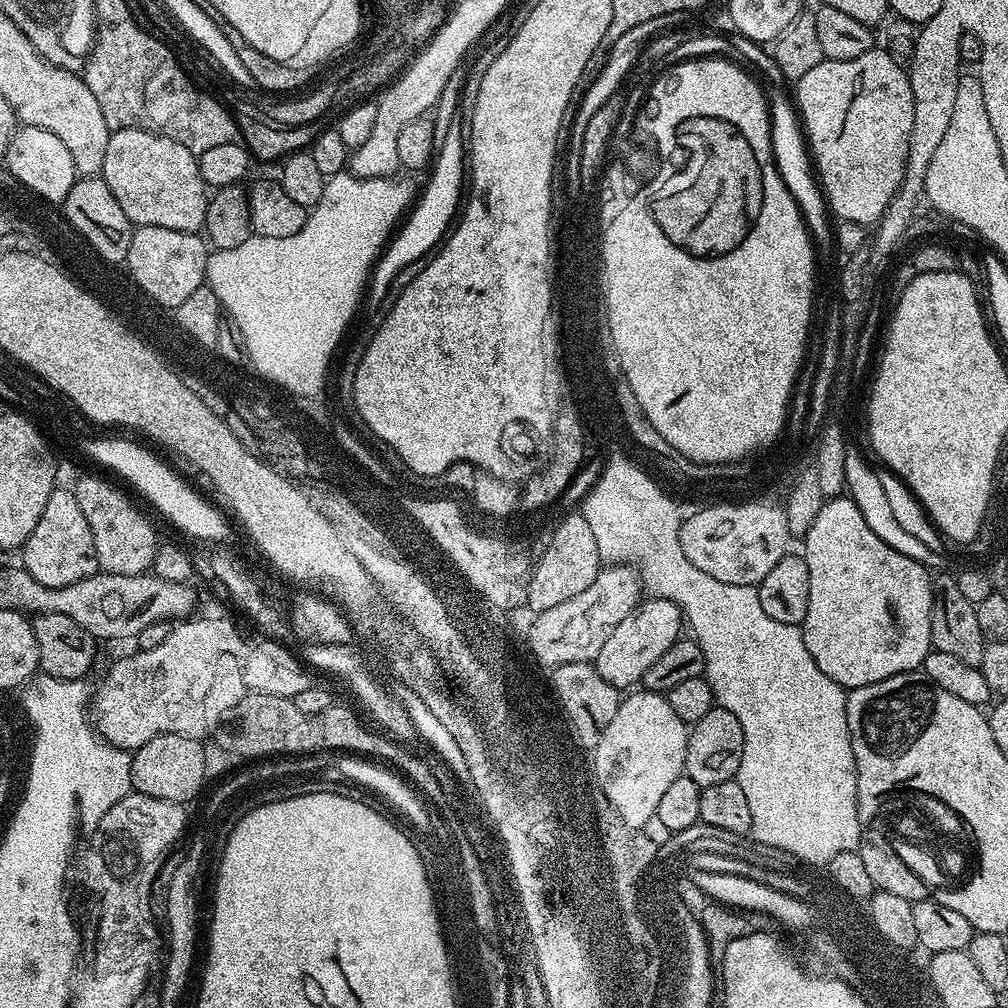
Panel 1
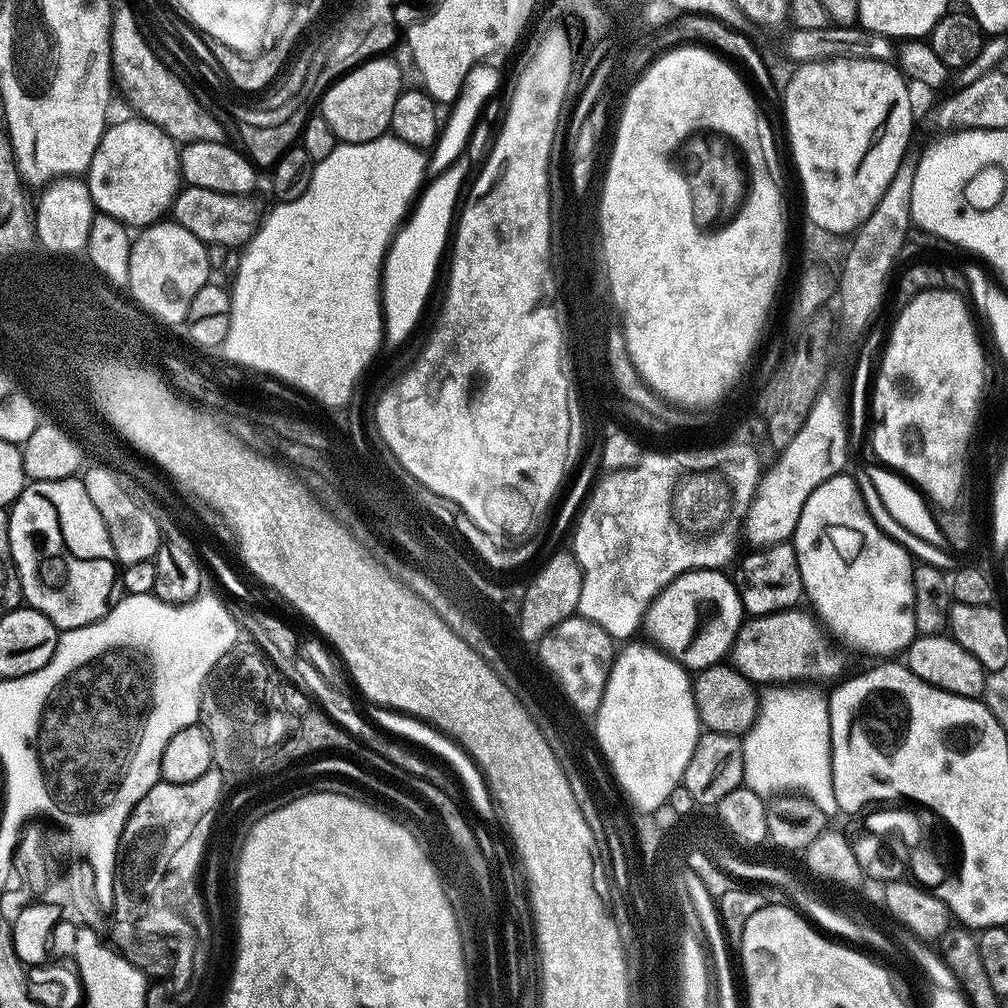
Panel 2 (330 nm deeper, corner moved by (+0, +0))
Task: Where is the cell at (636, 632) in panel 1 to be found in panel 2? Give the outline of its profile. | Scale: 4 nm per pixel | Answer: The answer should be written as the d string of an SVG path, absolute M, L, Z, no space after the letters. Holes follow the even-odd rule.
M714 568L682 574L655 596L644 615L642 628L648 631L647 639L689 670L721 663L731 653L734 638L746 619L735 583L724 575Z

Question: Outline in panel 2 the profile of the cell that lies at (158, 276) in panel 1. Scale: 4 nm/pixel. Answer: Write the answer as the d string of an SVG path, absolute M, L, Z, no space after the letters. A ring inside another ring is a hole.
M165 218L155 224L149 224L135 233L130 250L132 257L132 285L137 296L148 308L160 313L168 322L177 326L188 319L190 302L202 286L210 283L213 268L208 261L208 245L204 244L190 230L181 224Z

